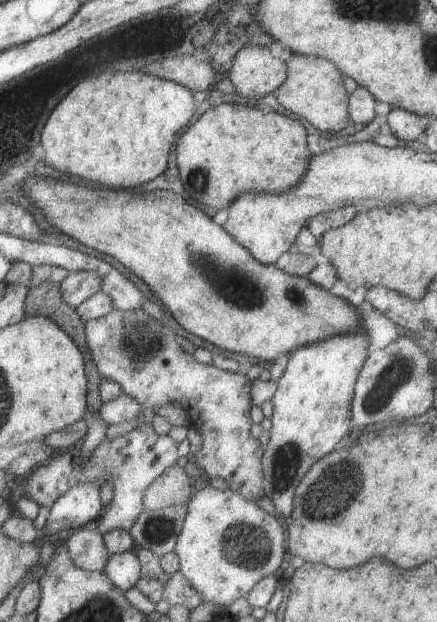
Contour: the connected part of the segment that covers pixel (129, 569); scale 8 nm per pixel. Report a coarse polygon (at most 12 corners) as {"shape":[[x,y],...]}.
{"shape":[[136,550],[112,555],[105,572],[124,593],[143,577]]}

